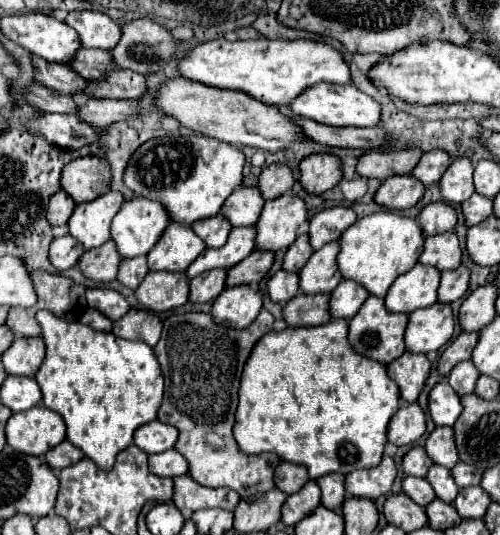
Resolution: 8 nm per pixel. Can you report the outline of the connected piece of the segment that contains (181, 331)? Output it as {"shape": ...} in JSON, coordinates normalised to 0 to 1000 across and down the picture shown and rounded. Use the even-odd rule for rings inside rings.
{"shape":[[[520,579],[516,594],[492,617],[448,613],[448,609],[432,606],[420,587],[396,587],[396,583],[348,587],[348,591],[336,591],[328,598],[324,632],[312,643],[312,650],[308,650],[312,673],[316,673],[324,703],[328,703],[328,748],[324,748],[324,759],[316,766],[316,785],[356,800],[360,815],[356,815],[356,826],[352,826],[348,837],[376,860],[376,867],[380,867],[376,886],[400,908],[412,908],[412,912],[444,912],[444,908],[452,908],[460,916],[472,916],[484,935],[496,935],[496,931],[508,931],[508,927],[520,927],[520,923],[544,916],[548,912],[544,886],[548,886],[548,875],[560,867],[560,856],[552,849],[484,849],[476,841],[476,834],[472,834],[472,826],[464,819],[464,804],[460,804],[464,793],[468,793],[468,766],[472,766],[472,755],[476,755],[476,736],[472,733],[476,733],[484,684],[488,684],[496,662],[504,658],[508,643],[528,624],[540,621],[544,602],[548,602],[548,594],[532,579]],[[416,804],[432,804],[448,819],[448,830],[452,830],[448,841],[424,841],[420,834],[412,834],[408,811]]]}

